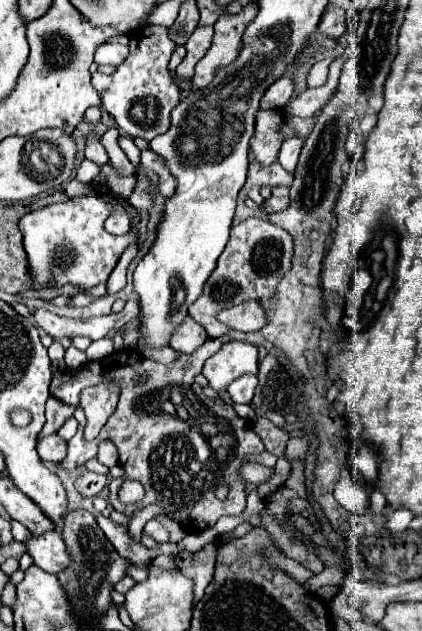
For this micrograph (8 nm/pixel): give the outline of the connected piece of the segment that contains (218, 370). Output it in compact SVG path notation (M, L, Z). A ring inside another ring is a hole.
M229 341L213 357L207 359L207 363L203 365L203 375L215 391L227 393L227 387L235 379L243 375L257 375L257 365L259 359L255 345Z

